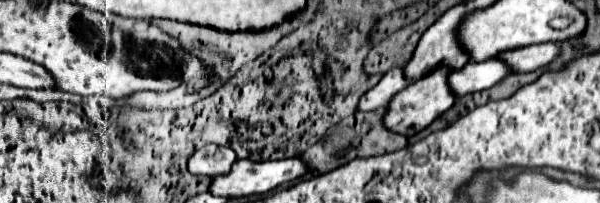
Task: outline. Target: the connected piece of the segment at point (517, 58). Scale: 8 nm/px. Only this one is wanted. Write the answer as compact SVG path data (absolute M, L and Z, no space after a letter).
M547 42L541 46L527 46L525 50L513 50L513 54L501 54L501 60L507 60L517 72L533 72L537 68L549 66L551 60L559 58L559 54L561 46Z

